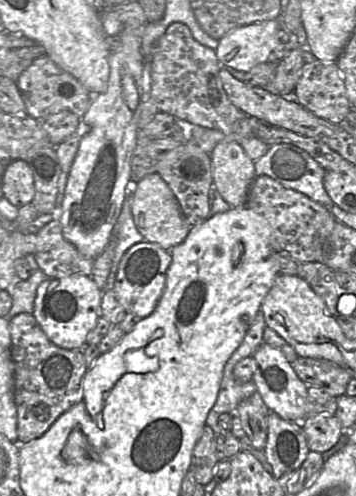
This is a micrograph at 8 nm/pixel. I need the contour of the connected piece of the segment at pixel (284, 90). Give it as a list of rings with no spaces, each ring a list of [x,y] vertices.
[[[302,47],[292,50],[287,57],[277,62],[274,76],[277,95],[287,96],[294,92],[305,64]]]

